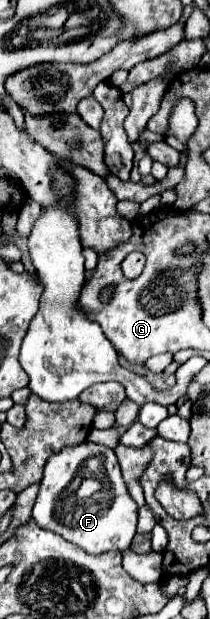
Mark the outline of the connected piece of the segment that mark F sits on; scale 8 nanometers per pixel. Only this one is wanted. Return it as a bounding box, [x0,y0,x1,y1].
[33,441,137,555]

